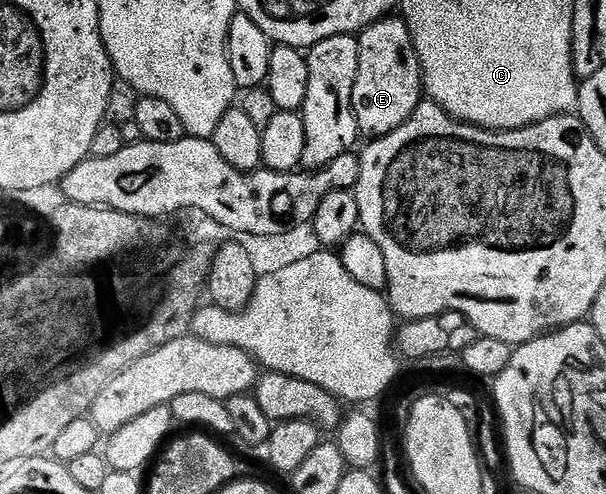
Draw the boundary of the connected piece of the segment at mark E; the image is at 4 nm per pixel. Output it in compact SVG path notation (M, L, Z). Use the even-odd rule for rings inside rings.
M388 16L375 22L358 35L359 63L357 80L353 84L353 112L357 116L359 133L382 136L401 128L409 116L424 101L423 73L419 57L413 48L413 36L407 23L399 16Z

